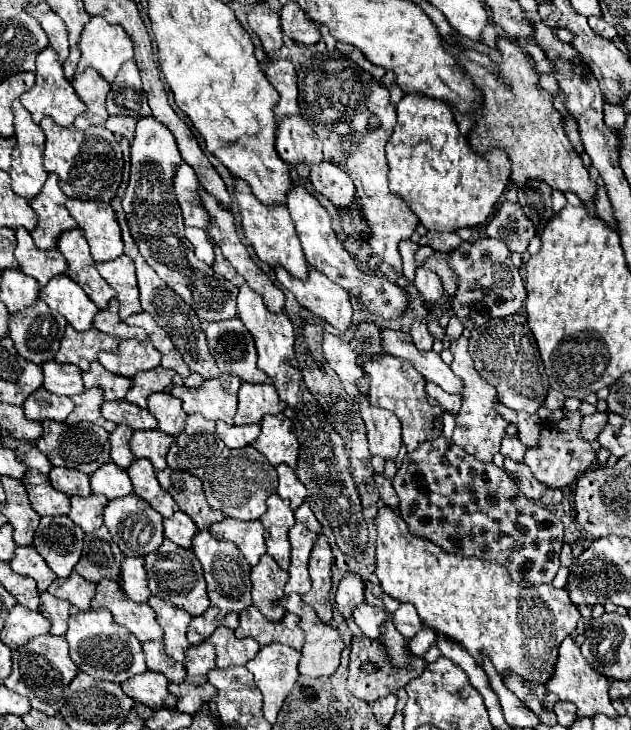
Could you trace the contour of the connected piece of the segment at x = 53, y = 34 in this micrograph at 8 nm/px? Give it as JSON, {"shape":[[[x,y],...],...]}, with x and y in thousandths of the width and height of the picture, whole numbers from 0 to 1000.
{"shape":[[[73,3],[44,5],[40,14],[63,32],[79,53],[79,64],[92,73],[92,81],[101,86],[108,78],[108,45],[98,26],[73,7]]]}

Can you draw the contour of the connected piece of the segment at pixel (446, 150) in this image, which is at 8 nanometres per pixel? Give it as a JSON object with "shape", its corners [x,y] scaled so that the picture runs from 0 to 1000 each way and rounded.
{"shape":[[[650,127],[640,130],[637,138],[628,144],[628,155],[631,155],[631,168],[612,196],[612,218],[618,229],[615,234],[618,262],[647,275],[650,286],[662,295],[666,305],[675,314],[723,316],[729,311],[754,311],[767,305],[780,292],[783,281],[789,278],[789,273],[802,262],[808,237],[805,215],[799,215],[792,204],[786,204],[786,210],[767,210],[767,215],[751,210],[748,201],[742,199],[742,190],[729,185],[710,141],[697,136],[669,127]]]}

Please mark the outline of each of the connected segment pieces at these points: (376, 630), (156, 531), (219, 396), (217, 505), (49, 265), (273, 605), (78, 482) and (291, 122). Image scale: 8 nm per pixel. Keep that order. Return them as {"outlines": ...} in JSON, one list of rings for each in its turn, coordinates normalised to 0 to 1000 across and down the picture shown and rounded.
{"outlines":[[[[574,826],[558,837],[558,845],[580,873],[599,875],[602,873],[602,859],[618,848],[618,840],[609,837],[609,834],[596,834],[583,826]]],[[[212,675],[174,686],[165,697],[165,719],[171,722],[177,741],[184,741],[184,747],[200,763],[231,763],[235,758],[244,758],[260,741],[257,714],[260,708],[254,708],[254,703],[241,697],[241,692],[235,692]]],[[[349,514],[323,522],[320,530],[276,530],[269,538],[288,547],[292,563],[317,566],[326,574],[352,574],[358,579],[371,579],[374,568],[374,538],[380,530],[380,519],[374,514]]],[[[393,610],[384,615],[355,615],[342,634],[326,642],[320,662],[336,697],[345,697],[355,705],[380,714],[403,714],[412,711],[425,697],[422,684],[437,675],[441,648],[431,637],[425,637],[425,632],[418,632],[415,621]]],[[[25,314],[25,327],[25,355],[32,360],[32,368],[41,377],[51,377],[63,388],[63,393],[70,393],[82,379],[101,377],[108,371],[101,349],[92,341],[60,341],[51,330],[51,322],[41,314]]],[[[422,758],[412,763],[412,771],[399,777],[399,826],[415,842],[428,851],[444,851],[453,834],[444,829],[450,815],[450,801],[456,796],[456,785],[441,777],[441,771]]],[[[86,640],[76,651],[79,662],[86,670],[92,670],[95,675],[105,675],[108,681],[114,678],[127,678],[127,681],[139,681],[146,678],[143,673],[143,653],[120,645],[120,642],[105,642],[105,640]]],[[[479,158],[450,160],[450,166],[441,166],[437,207],[456,226],[472,226],[475,221],[491,226],[510,221],[507,190]]]]}

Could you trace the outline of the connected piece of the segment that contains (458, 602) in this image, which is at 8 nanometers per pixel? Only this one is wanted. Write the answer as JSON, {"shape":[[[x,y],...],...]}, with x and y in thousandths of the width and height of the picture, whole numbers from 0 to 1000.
{"shape":[[[602,692],[596,722],[596,788],[609,812],[637,826],[653,826],[672,856],[726,878],[742,889],[754,908],[761,908],[761,897],[770,897],[789,922],[815,919],[840,936],[865,936],[872,930],[884,886],[903,867],[913,864],[913,853],[919,848],[919,837],[913,829],[906,829],[897,807],[881,807],[878,801],[853,807],[846,804],[853,801],[835,796],[811,796],[808,785],[780,768],[761,768],[758,763],[723,763],[694,747],[685,747],[685,741],[672,741],[669,736],[650,730],[634,703],[615,697],[615,692]]]}

